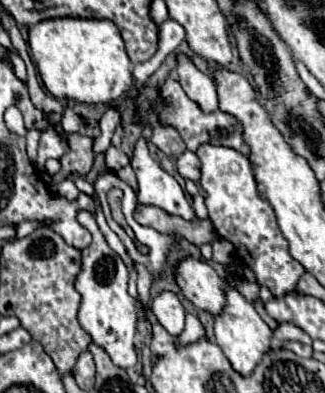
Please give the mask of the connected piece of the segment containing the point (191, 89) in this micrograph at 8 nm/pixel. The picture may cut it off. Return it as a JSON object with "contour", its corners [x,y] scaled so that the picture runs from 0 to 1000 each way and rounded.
{"contour":[[[548,135],[542,140],[542,181],[548,181],[548,206],[566,221],[572,242],[615,267],[622,282],[658,282],[671,267],[671,232],[658,206],[622,186],[578,140]]]}

